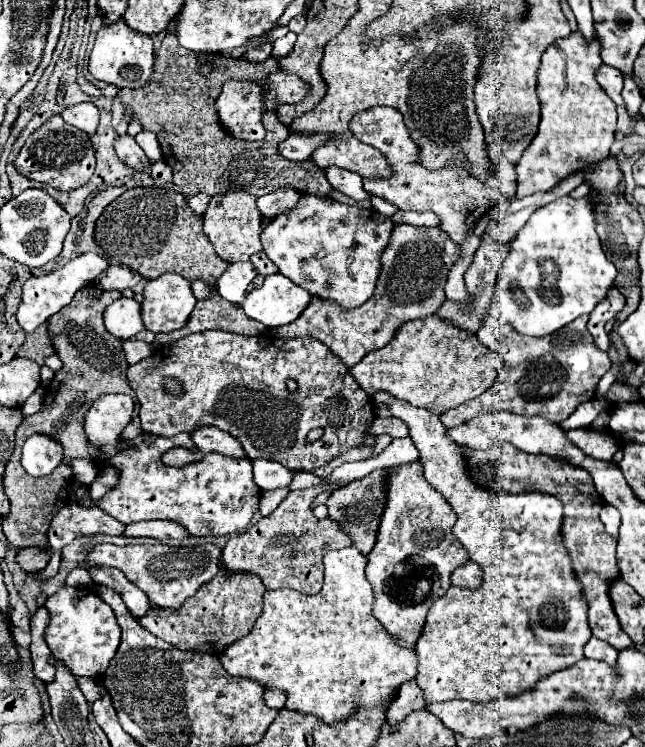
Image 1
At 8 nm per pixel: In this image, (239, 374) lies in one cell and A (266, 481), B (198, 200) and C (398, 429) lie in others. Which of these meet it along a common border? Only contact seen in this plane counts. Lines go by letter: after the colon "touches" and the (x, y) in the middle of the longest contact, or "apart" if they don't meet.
A: touches (275, 462)
B: apart
C: touches (370, 425)

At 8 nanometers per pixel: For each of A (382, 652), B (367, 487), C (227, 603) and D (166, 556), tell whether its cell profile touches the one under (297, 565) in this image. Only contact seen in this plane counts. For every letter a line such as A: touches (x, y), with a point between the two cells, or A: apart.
A: touches (323, 576)
B: touches (342, 528)
C: touches (245, 572)
D: touches (220, 557)

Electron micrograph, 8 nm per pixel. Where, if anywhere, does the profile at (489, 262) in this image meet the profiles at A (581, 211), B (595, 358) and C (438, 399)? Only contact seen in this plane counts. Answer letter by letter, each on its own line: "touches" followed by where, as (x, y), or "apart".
A: touches (497, 275)
B: touches (481, 325)
C: touches (455, 324)

